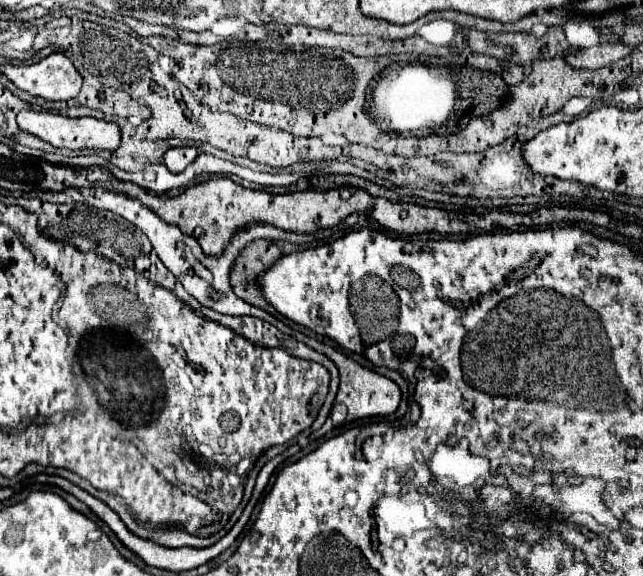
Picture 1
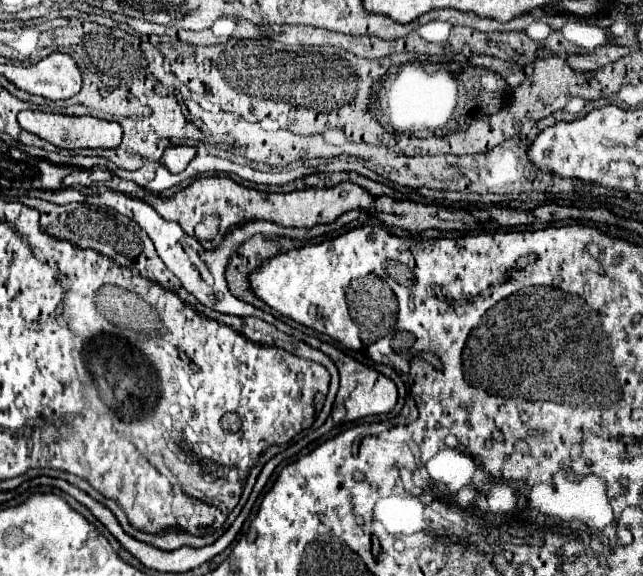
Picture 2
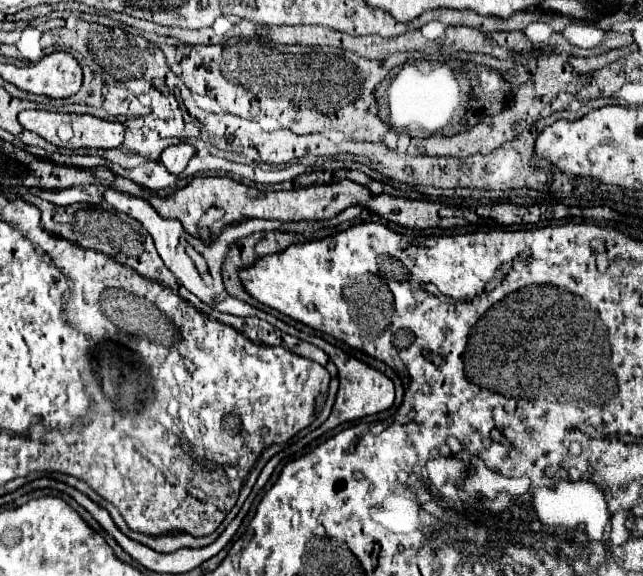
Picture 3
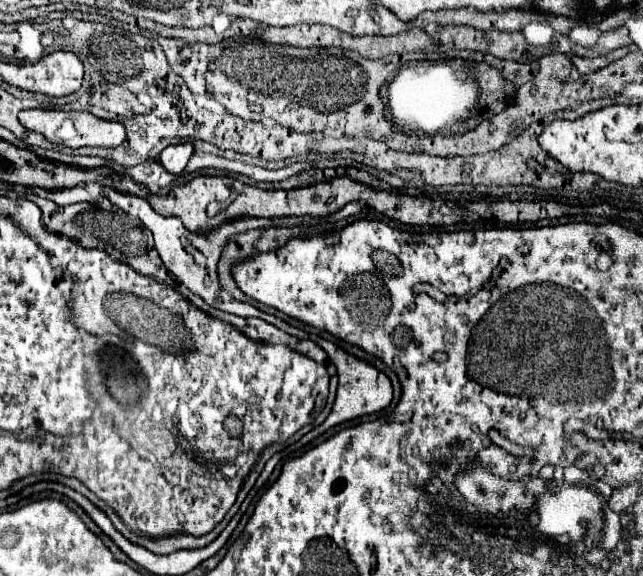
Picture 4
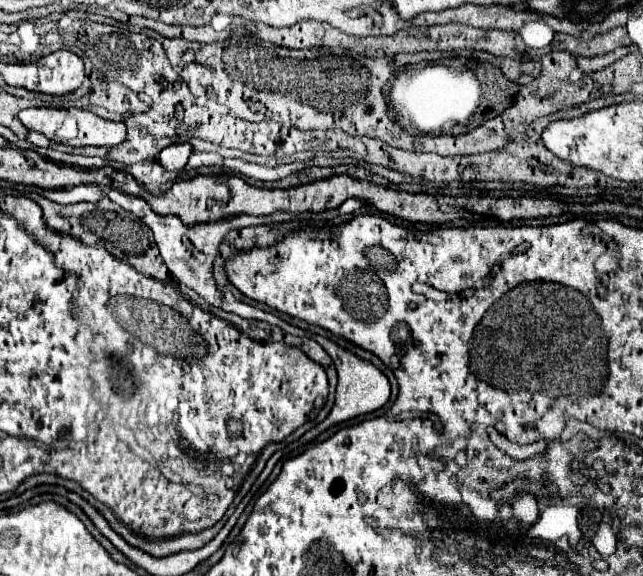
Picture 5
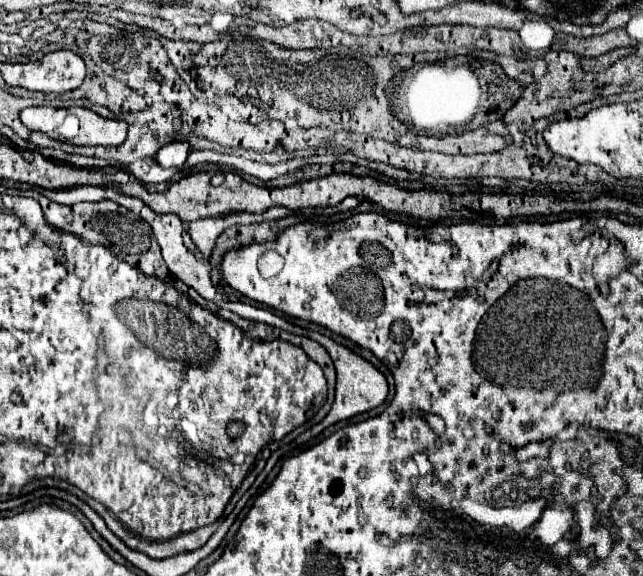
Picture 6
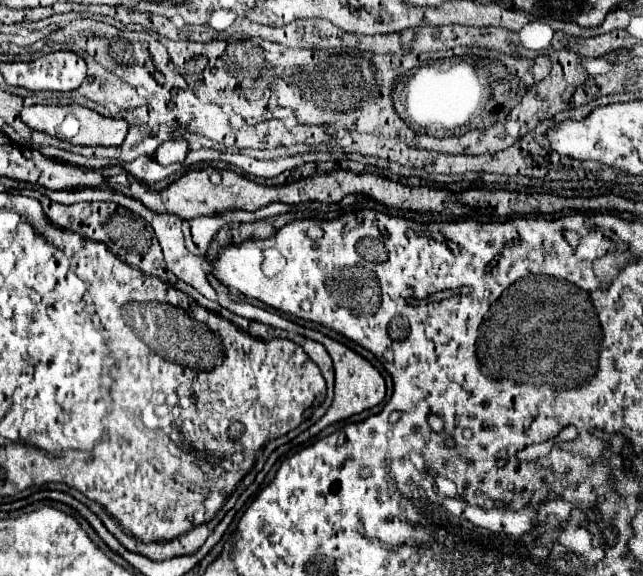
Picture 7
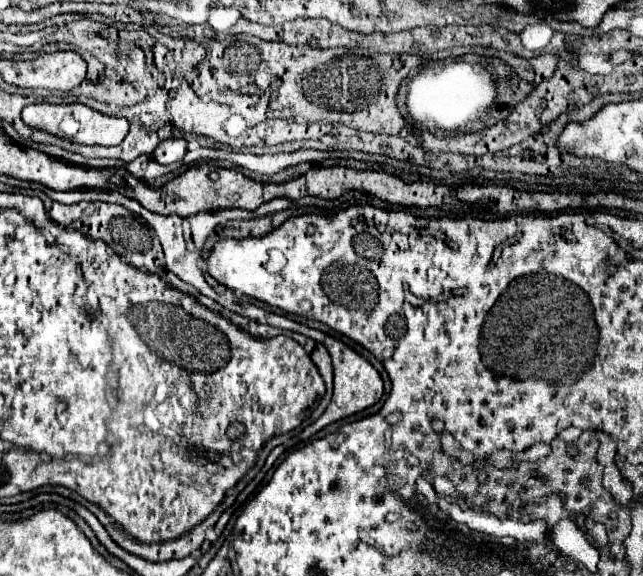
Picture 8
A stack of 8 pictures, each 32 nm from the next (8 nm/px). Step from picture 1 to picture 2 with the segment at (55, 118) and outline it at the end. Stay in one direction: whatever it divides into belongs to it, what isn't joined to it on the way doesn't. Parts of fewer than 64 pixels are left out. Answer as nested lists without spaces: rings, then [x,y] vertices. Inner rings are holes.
[[[24,110],[18,114],[18,122],[24,130],[40,136],[42,140],[68,150],[78,148],[118,148],[122,142],[122,126],[118,122],[100,120],[94,116],[66,116],[66,114],[52,114],[52,112],[36,112]]]

